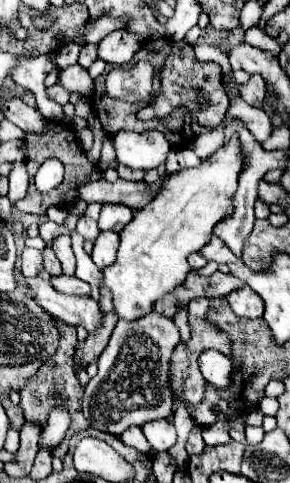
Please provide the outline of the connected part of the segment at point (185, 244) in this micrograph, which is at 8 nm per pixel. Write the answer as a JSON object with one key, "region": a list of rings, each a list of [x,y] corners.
{"region":[[[233,137],[225,147],[217,149],[209,157],[209,161],[205,161],[203,165],[199,165],[195,169],[181,169],[181,171],[173,173],[163,183],[165,195],[157,195],[157,199],[153,199],[153,203],[149,203],[149,207],[143,207],[141,211],[137,211],[133,221],[129,225],[125,225],[125,229],[119,233],[121,245],[117,251],[117,261],[103,269],[103,283],[101,283],[101,289],[111,291],[115,313],[119,315],[119,319],[135,321],[135,319],[149,315],[159,299],[163,299],[167,293],[171,293],[177,285],[181,285],[185,281],[187,273],[191,271],[187,257],[193,251],[201,249],[211,239],[211,231],[213,231],[215,223],[219,223],[225,215],[229,215],[231,197],[237,191],[237,175],[243,165],[241,159],[243,159],[243,155],[239,149],[239,141],[237,141],[237,137]]]}

